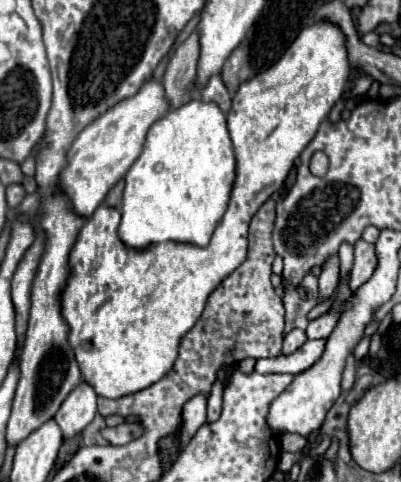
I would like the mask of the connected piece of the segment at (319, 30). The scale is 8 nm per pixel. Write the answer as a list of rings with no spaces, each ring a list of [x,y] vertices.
[[[320,21],[302,29],[300,37],[296,37],[278,63],[238,87],[228,113],[228,131],[236,153],[236,181],[230,193],[228,209],[206,247],[176,241],[152,243],[142,249],[126,247],[118,237],[120,211],[108,207],[106,203],[102,203],[84,223],[70,251],[70,275],[60,293],[60,307],[62,319],[70,327],[68,343],[78,361],[82,379],[100,397],[118,399],[132,395],[160,381],[160,377],[172,369],[178,357],[180,337],[198,321],[212,289],[216,289],[216,285],[246,259],[248,227],[254,213],[274,191],[282,187],[296,157],[312,141],[322,119],[328,117],[330,109],[340,99],[348,81],[348,67],[344,35],[336,29],[336,25]]]

